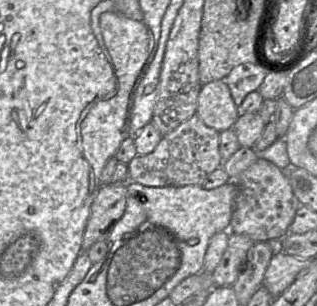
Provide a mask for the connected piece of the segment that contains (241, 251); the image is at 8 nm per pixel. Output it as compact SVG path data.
M230 233L227 248L212 272L216 287L232 286L243 270L249 249L255 243L244 234Z

